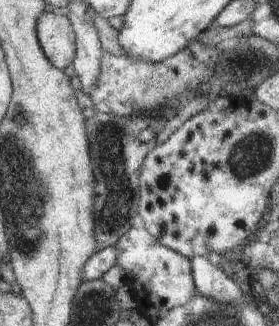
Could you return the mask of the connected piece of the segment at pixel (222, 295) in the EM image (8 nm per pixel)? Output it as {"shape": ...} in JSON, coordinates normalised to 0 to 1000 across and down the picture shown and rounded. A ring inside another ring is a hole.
{"shape":[[[695,785],[681,791],[681,807],[692,865],[717,905],[817,933],[885,920],[857,877],[738,788]]]}

